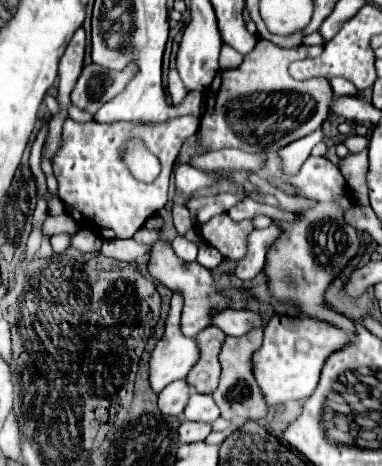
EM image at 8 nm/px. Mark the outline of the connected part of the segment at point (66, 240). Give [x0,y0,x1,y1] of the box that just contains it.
[51,234,71,254]

